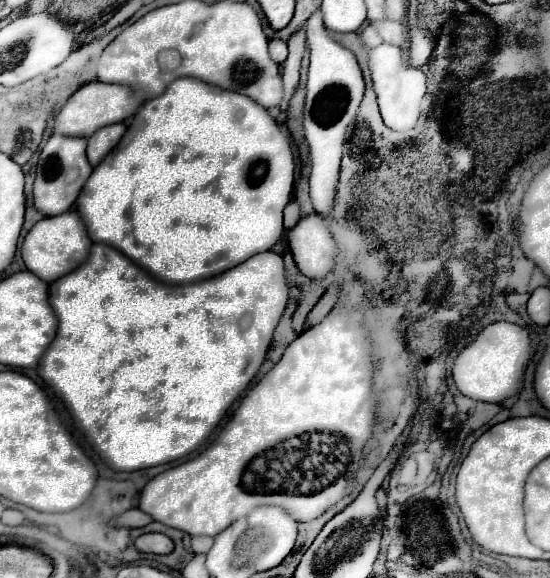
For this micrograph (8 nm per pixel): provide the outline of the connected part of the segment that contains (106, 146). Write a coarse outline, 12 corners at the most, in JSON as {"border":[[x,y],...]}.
{"border":[[125,124],[97,130],[87,146],[89,164],[97,166],[123,138]]}

